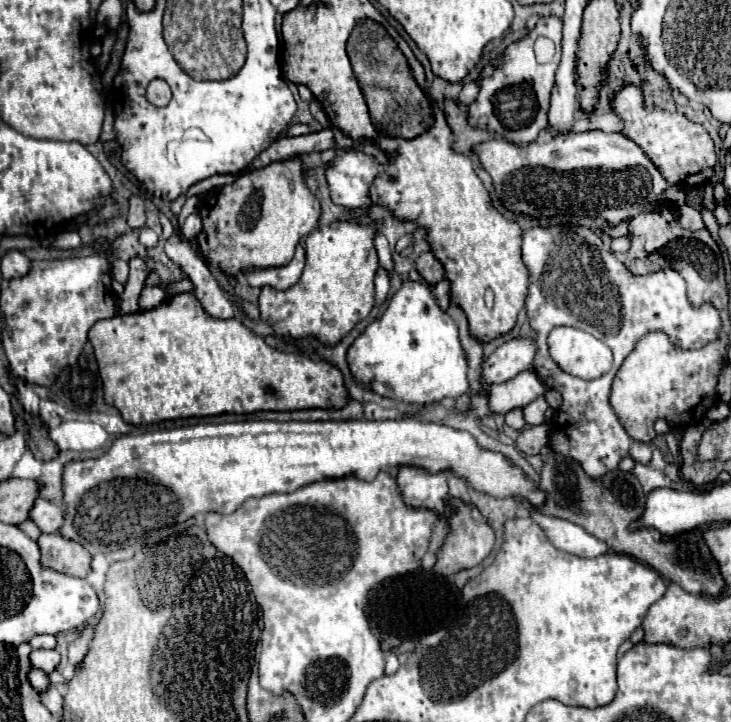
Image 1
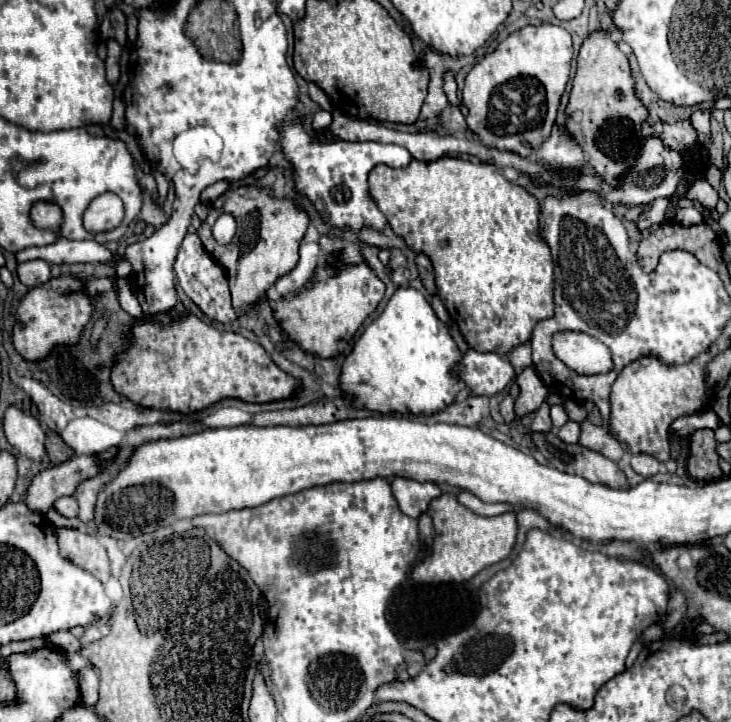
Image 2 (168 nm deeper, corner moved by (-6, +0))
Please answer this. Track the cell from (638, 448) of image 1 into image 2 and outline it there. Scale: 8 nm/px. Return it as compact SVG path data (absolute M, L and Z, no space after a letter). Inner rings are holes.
M634 454L632 456L632 468L638 474L642 474L644 478L650 478L650 476L654 476L654 474L658 474L662 470L662 464L650 454Z

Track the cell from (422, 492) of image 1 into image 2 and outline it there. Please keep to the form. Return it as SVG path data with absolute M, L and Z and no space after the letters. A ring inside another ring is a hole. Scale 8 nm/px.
M394 478L392 492L398 500L398 506L404 514L410 514L412 518L422 516L430 502L442 494L440 486L434 482L416 482L408 478Z

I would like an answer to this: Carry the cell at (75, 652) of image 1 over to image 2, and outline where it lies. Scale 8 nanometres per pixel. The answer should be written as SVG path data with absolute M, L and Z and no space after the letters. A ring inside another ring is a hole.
M92 666L84 668L78 674L78 680L80 680L80 692L82 692L86 706L92 706L98 700L98 674L96 674L96 670Z

